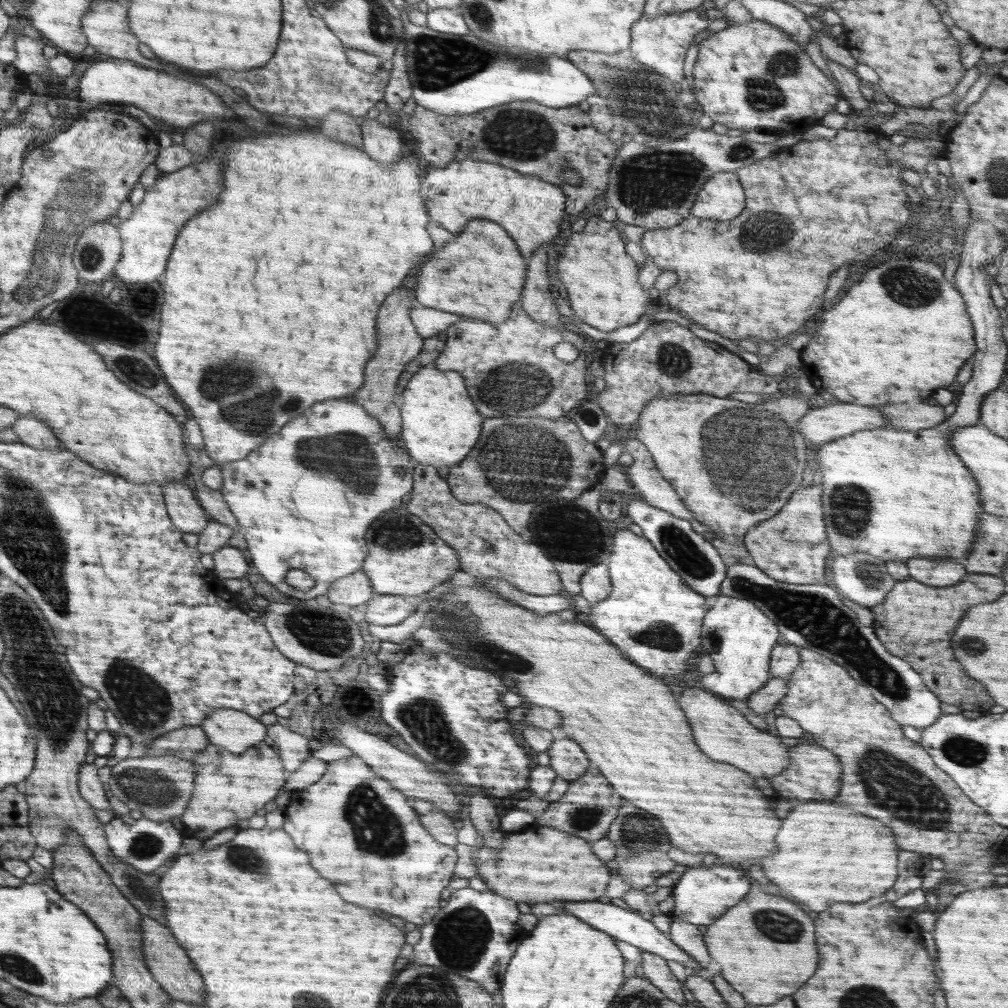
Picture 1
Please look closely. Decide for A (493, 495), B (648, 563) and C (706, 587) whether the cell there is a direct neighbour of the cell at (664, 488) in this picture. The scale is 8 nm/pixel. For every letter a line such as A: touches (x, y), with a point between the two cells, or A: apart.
A: touches (603, 461)
B: apart
C: touches (671, 514)

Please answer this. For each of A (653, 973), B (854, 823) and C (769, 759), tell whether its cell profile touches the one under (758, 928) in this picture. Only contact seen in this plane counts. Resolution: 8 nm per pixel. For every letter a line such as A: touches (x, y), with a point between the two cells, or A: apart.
A: apart
B: touches (791, 898)
C: apart

